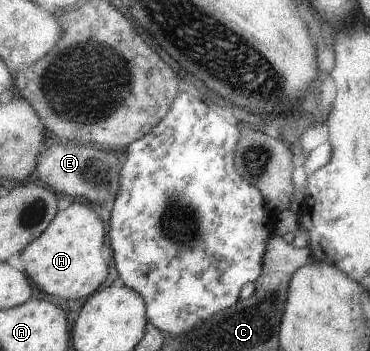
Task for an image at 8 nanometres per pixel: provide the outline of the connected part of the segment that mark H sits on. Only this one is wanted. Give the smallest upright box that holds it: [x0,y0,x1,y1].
[21,199,111,300]

